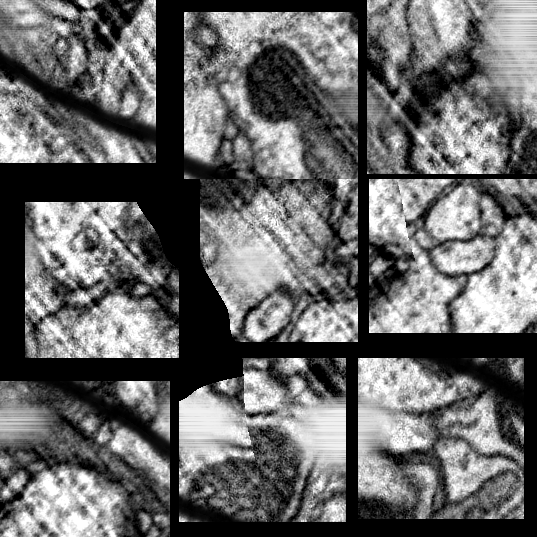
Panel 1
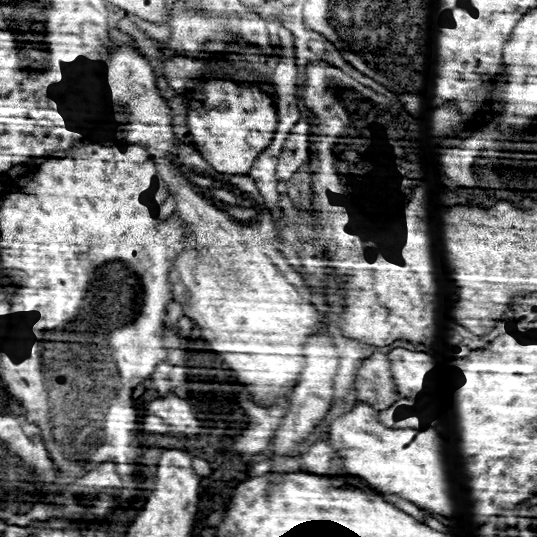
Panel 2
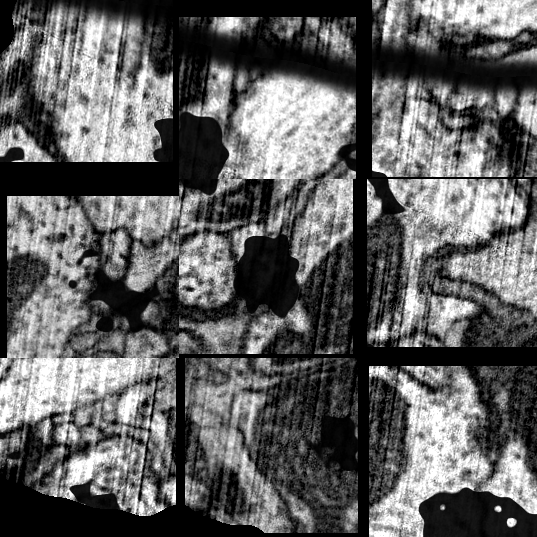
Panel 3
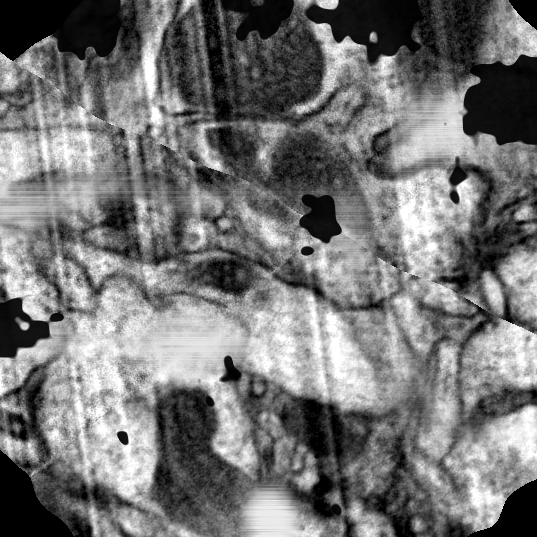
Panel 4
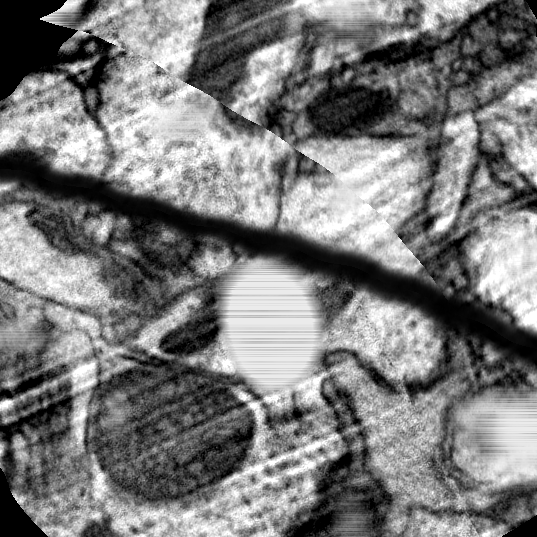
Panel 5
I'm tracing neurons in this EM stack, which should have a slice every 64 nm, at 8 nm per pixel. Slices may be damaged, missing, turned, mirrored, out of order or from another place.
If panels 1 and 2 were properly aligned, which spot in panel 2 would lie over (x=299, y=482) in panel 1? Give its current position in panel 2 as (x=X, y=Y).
(x=346, y=43)

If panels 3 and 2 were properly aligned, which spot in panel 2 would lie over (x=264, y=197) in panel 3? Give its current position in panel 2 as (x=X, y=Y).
(x=258, y=219)

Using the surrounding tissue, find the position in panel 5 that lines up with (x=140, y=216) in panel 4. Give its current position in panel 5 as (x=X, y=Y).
(x=158, y=233)

